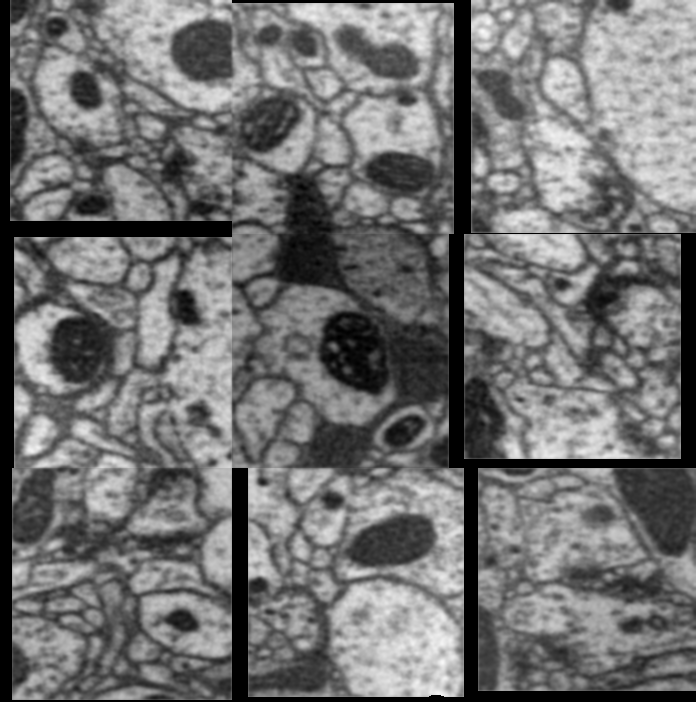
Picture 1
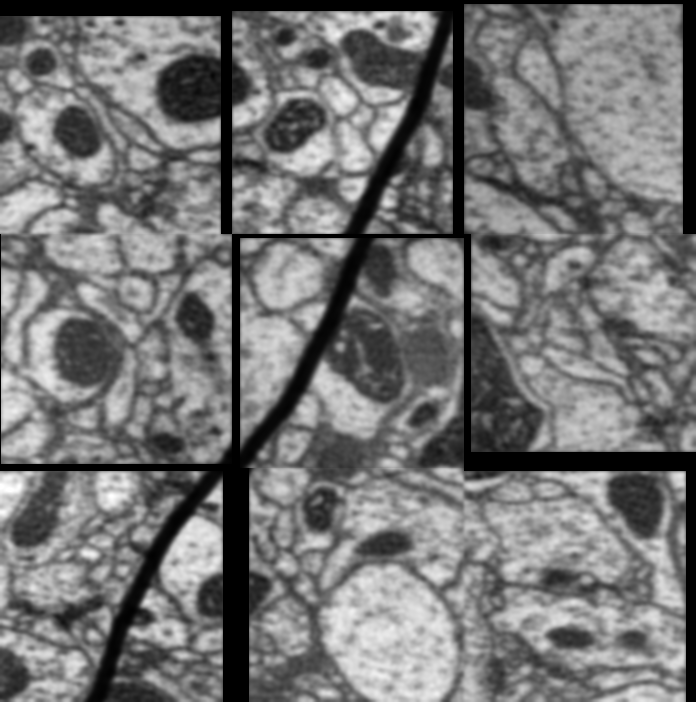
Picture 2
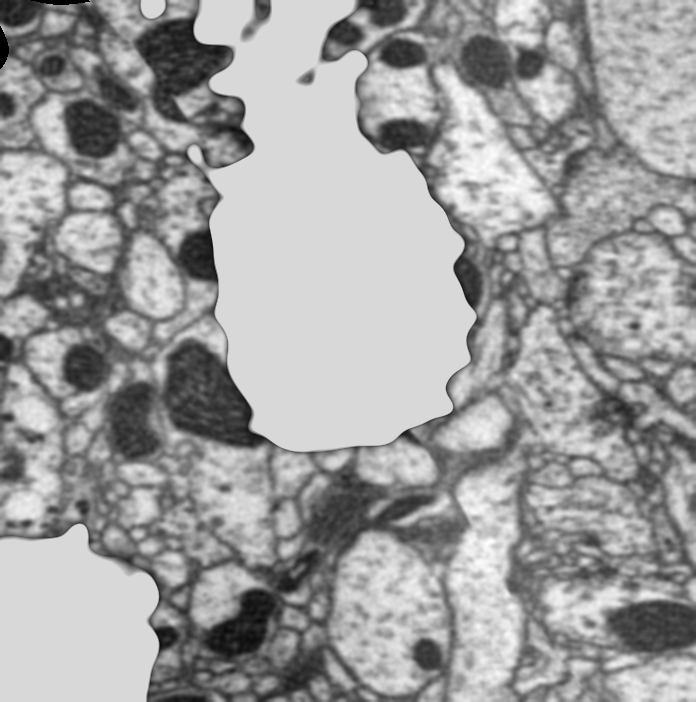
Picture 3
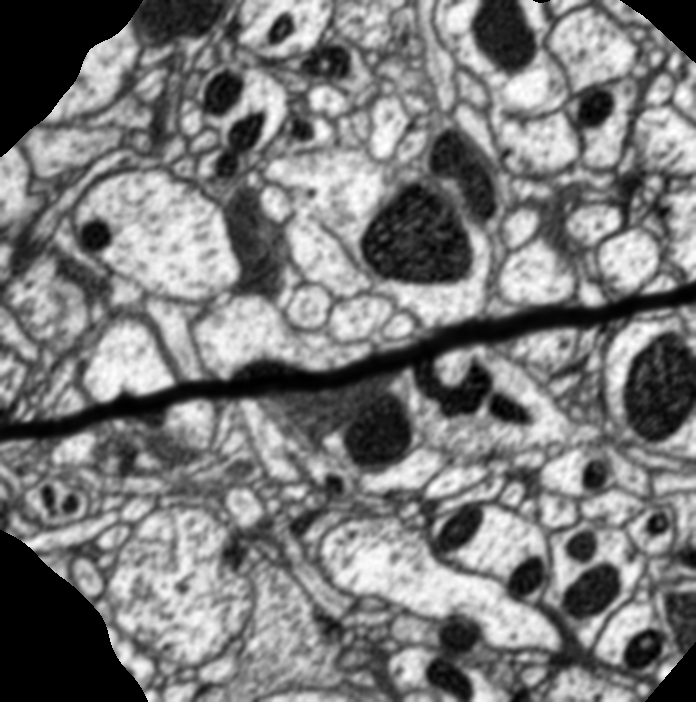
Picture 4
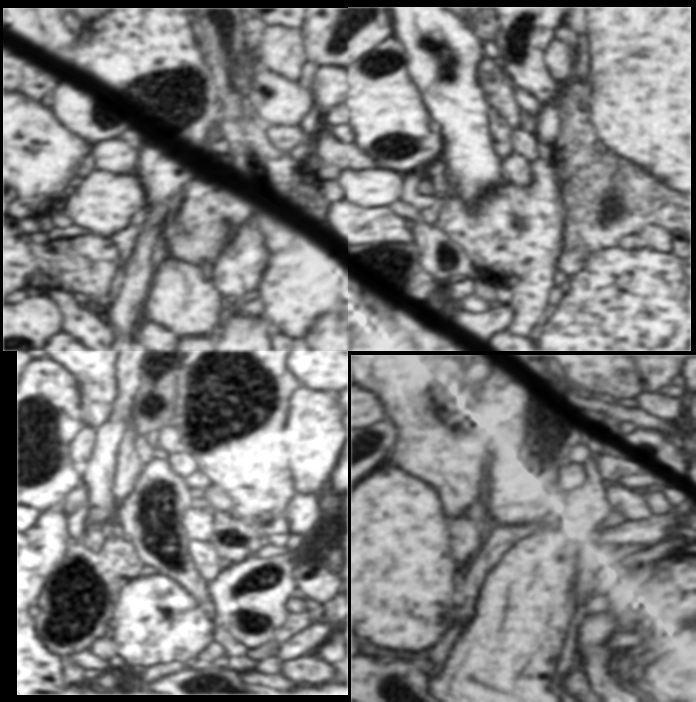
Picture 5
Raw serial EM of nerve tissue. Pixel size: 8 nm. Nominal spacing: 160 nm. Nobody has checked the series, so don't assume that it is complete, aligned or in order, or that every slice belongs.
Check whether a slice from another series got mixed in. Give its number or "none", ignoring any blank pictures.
none

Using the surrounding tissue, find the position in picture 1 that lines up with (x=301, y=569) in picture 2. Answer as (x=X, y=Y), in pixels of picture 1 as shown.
(x=310, y=569)

